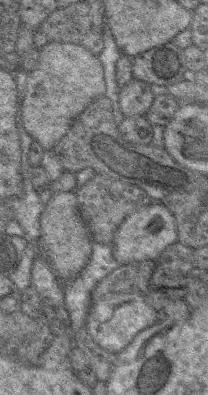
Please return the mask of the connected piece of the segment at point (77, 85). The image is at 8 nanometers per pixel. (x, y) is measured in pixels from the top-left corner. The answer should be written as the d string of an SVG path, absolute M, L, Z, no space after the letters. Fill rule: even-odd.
M49 42L40 49L40 60L30 72L22 105L22 120L26 131L44 150L52 150L68 132L76 118L96 99L106 94L104 68L98 57L80 44Z

